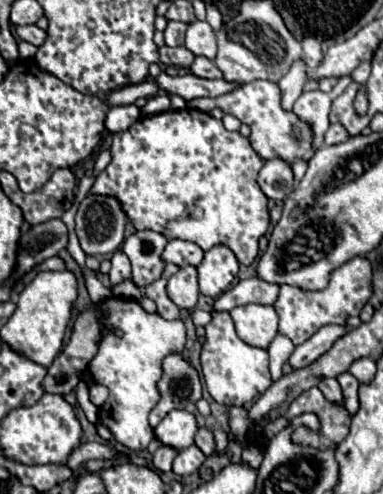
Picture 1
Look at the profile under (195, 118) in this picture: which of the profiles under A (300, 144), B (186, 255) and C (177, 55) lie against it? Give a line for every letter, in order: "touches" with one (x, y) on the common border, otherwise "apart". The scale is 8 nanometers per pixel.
A: touches (255, 150)
B: touches (189, 241)
C: apart

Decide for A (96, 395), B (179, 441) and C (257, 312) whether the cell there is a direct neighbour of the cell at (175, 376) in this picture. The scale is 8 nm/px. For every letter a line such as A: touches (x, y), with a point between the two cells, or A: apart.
A: apart
B: touches (167, 413)
C: apart

